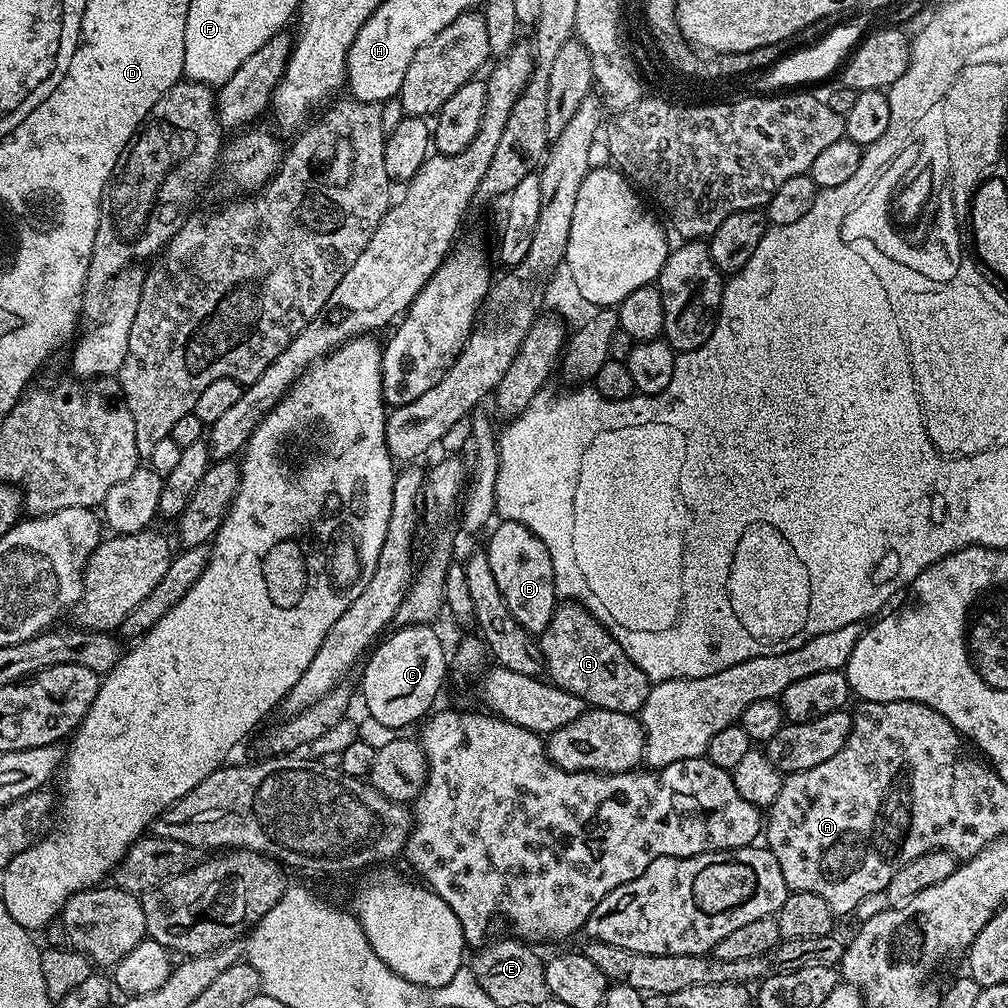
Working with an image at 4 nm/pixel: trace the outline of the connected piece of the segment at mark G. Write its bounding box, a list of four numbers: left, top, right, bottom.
[539,602,650,713]

